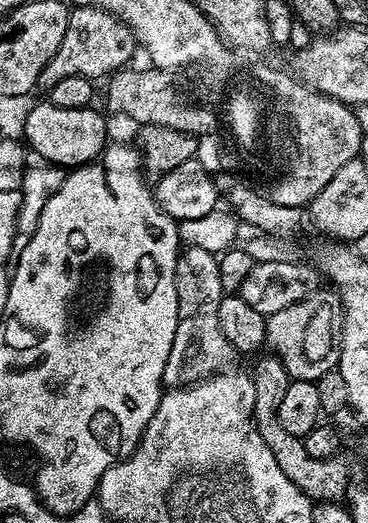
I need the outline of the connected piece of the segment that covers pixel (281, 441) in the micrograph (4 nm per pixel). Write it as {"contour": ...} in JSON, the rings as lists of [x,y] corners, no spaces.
{"contour":[[[264,353],[260,357],[261,359],[256,363],[256,368],[251,368],[250,374],[254,381],[254,413],[252,414],[252,419],[256,422],[256,428],[262,437],[262,441],[266,441],[266,446],[269,447],[270,453],[274,453],[274,461],[278,461],[278,465],[282,468],[282,473],[286,473],[286,477],[290,477],[290,481],[294,481],[294,485],[298,485],[298,489],[302,489],[302,493],[308,496],[309,499],[313,501],[332,501],[337,497],[343,496],[349,486],[348,471],[344,468],[343,458],[315,459],[310,457],[310,453],[306,453],[304,448],[303,439],[295,439],[293,435],[286,433],[286,429],[282,429],[282,421],[278,421],[278,405],[280,404],[281,390],[288,386],[290,380],[282,361],[278,361],[275,354]]]}

